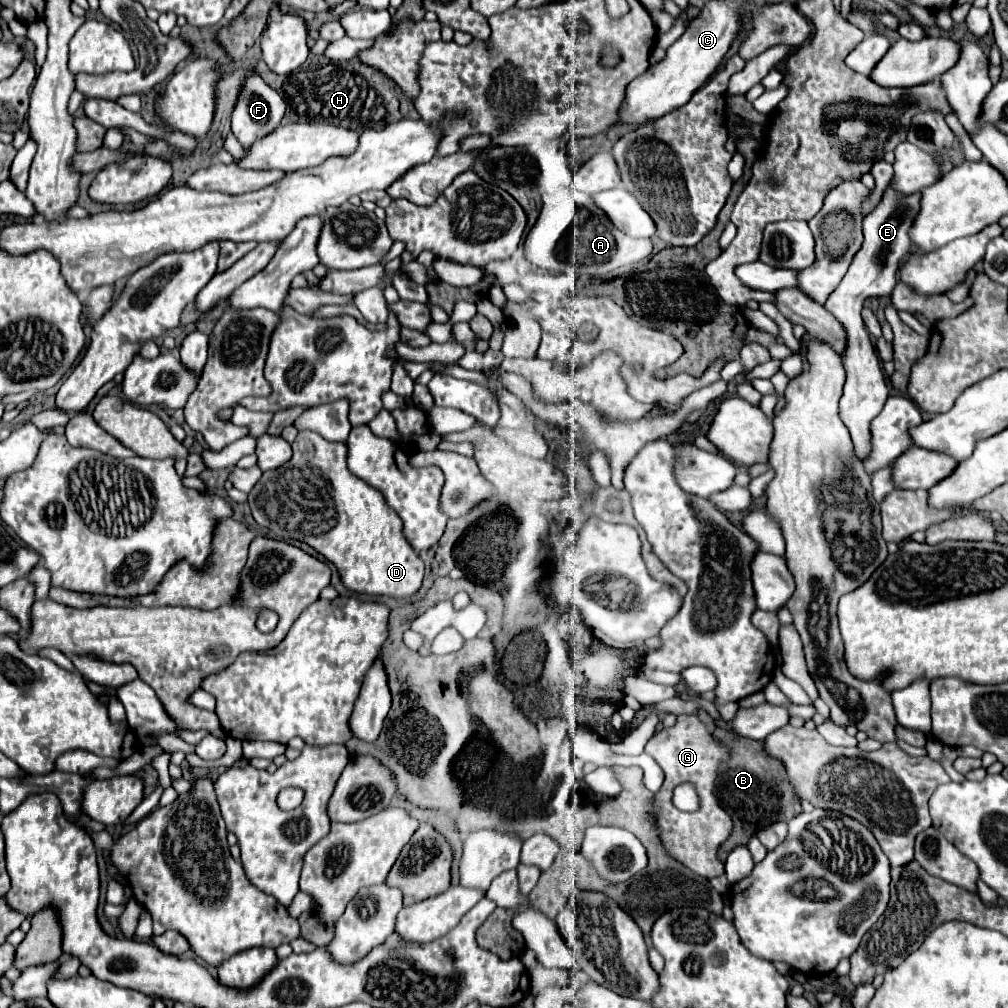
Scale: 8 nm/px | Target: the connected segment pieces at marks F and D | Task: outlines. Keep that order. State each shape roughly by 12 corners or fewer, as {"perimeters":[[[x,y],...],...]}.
{"perimeters":[[[246,66],[232,132],[246,148],[280,124],[286,102]],[[302,430],[248,494],[358,594],[412,598],[424,564],[346,444]]]}

